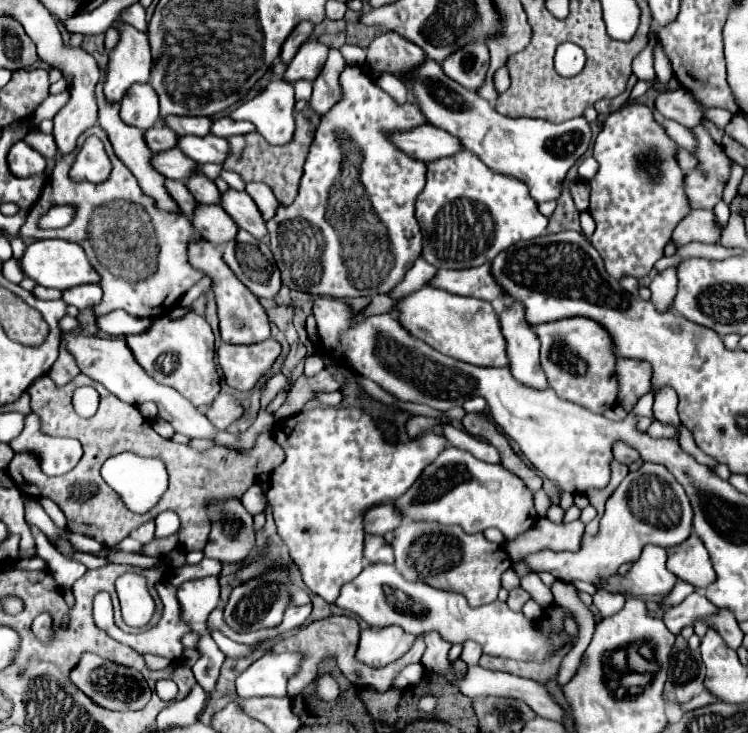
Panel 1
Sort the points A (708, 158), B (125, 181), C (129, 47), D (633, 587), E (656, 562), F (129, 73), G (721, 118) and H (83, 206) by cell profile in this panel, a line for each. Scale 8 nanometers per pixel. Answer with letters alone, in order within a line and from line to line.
A
B H
C F
D E
G

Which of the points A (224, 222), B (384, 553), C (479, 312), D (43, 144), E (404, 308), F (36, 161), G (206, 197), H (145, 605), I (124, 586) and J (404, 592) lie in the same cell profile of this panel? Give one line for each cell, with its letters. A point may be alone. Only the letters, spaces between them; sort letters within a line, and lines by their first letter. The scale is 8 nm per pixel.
A
B
C E
D
F
G
H I
J

